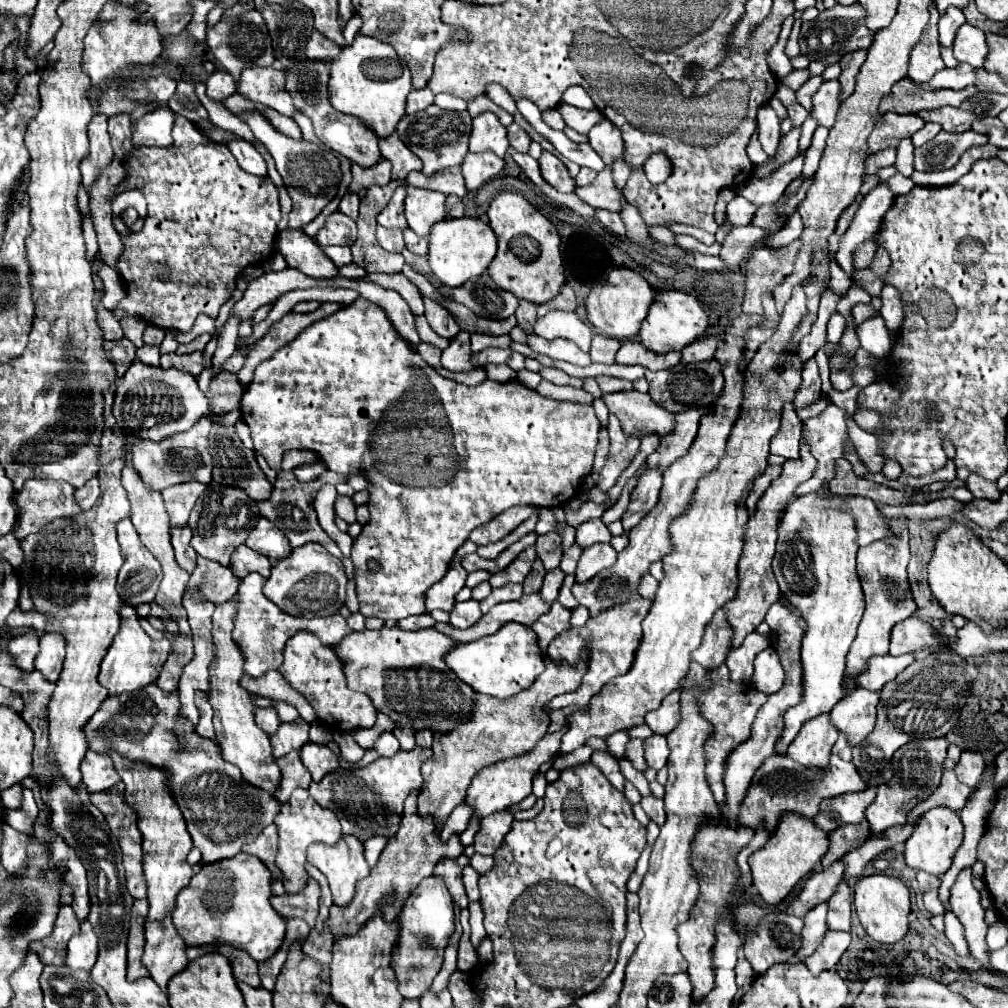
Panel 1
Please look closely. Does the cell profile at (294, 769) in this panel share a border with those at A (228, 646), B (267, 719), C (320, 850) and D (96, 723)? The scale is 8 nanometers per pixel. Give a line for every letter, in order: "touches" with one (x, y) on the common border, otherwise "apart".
A: touches (280, 775)
B: apart
C: apart
D: touches (277, 799)

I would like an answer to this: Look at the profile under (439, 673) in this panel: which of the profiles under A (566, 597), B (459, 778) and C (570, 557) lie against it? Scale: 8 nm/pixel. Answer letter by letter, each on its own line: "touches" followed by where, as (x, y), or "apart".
A: apart
B: touches (461, 724)
C: apart

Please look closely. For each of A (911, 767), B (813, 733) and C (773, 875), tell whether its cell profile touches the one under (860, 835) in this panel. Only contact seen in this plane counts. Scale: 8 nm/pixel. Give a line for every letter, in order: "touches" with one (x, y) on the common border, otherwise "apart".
A: touches (868, 826)
B: apart
C: touches (827, 848)

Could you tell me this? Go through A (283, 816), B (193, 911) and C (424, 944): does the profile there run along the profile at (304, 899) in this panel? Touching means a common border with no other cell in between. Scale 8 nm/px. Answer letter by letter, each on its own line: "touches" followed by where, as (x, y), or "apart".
A: touches (300, 891)
B: touches (275, 910)
C: apart

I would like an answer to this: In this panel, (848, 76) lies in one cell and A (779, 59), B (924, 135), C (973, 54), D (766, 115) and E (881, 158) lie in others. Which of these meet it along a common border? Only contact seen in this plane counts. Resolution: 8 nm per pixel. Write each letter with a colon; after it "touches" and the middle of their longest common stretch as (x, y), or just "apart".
A: apart
B: apart
C: apart
D: apart
E: apart

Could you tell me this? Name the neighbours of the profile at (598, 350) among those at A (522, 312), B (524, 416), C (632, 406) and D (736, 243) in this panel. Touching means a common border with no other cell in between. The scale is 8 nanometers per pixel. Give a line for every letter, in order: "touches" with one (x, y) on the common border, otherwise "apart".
A: apart
B: apart
C: apart
D: apart

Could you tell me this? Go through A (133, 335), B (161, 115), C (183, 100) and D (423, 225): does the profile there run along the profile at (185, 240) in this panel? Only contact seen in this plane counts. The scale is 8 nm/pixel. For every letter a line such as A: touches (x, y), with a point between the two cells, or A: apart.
A: touches (136, 316)
B: touches (161, 146)
C: touches (187, 118)
D: apart

